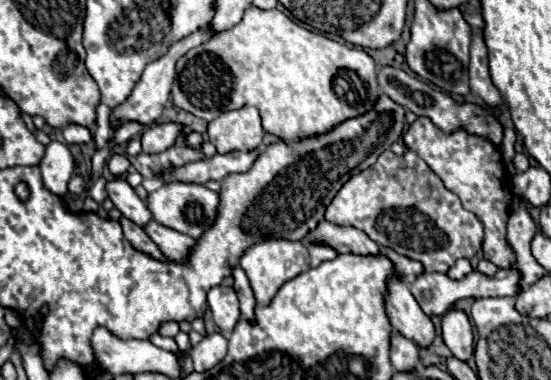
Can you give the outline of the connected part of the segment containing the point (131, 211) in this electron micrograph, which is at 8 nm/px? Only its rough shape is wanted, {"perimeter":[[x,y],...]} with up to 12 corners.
{"perimeter":[[124,178],[106,186],[114,206],[142,226],[152,220],[146,202]]}

